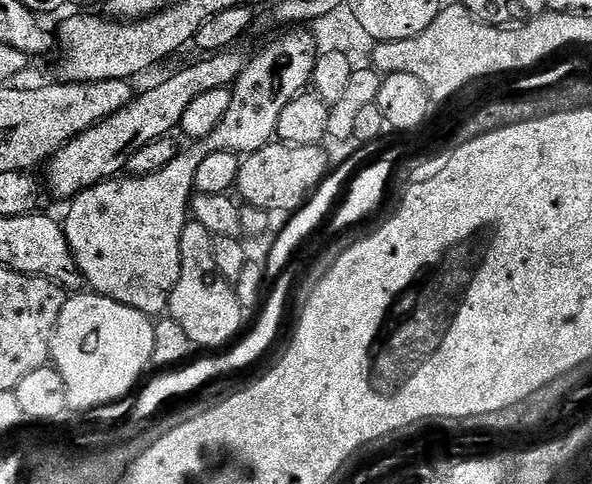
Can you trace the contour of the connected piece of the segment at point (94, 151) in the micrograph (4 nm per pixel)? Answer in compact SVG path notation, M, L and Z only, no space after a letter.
M231 48L202 56L199 62L171 73L170 78L164 80L164 84L151 90L143 89L127 106L105 122L88 128L88 132L80 132L80 136L64 144L64 148L57 150L54 157L49 159L45 167L45 189L49 193L51 190L58 198L73 200L76 195L90 186L95 186L97 182L121 175L126 170L132 152L140 152L144 144L167 137L174 132L170 130L177 131L181 127L184 112L188 104L196 100L196 96L204 96L204 92L212 92L212 88L233 87L248 61L247 55L242 55L240 51L241 49Z

